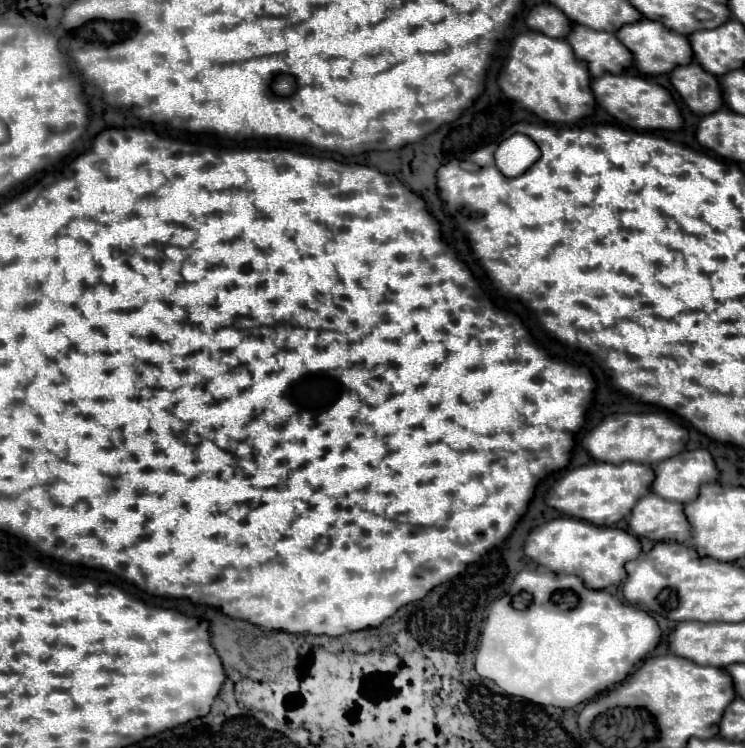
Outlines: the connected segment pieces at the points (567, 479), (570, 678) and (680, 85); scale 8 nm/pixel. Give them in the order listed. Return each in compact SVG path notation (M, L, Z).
M592 462L566 472L546 492L546 504L578 520L592 522L596 526L612 526L628 516L640 496L648 492L652 484L652 468L644 464L624 462L612 466L606 462Z
M522 570L514 584L520 584L520 590L530 594L532 602L526 610L516 610L512 606L512 594L506 594L488 606L480 634L482 648L478 648L474 666L482 678L496 682L506 694L520 696L534 704L574 708L586 700L592 700L600 692L622 682L634 664L638 664L650 650L656 648L662 636L656 620L650 614L638 606L622 604L606 590L586 588L576 576Z
M696 62L674 68L670 82L686 108L694 114L712 114L724 104L718 78L704 72Z

